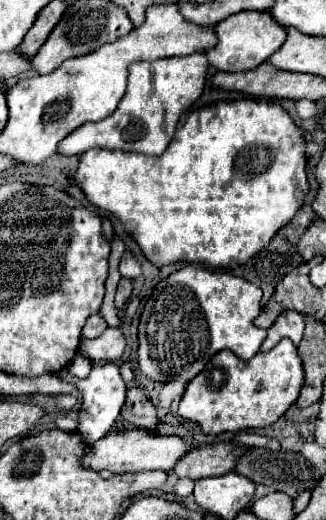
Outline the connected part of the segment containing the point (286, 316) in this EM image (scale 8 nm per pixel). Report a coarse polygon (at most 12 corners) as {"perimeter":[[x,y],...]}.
{"perimeter":[[283,311],[267,329],[261,351],[271,351],[283,337],[299,345],[305,317]]}

